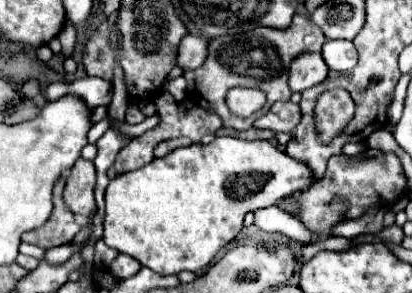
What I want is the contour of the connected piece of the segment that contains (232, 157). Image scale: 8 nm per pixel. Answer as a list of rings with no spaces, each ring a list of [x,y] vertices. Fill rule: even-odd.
[[[215,138],[209,144],[191,144],[185,148],[175,148],[163,158],[151,160],[145,168],[131,170],[109,182],[105,190],[105,232],[103,240],[107,246],[119,250],[121,254],[133,256],[141,266],[151,268],[157,274],[179,274],[181,270],[199,272],[213,256],[229,244],[243,228],[243,218],[247,212],[267,208],[291,194],[303,192],[311,186],[311,170],[281,152],[267,140],[239,140],[239,138]]]

